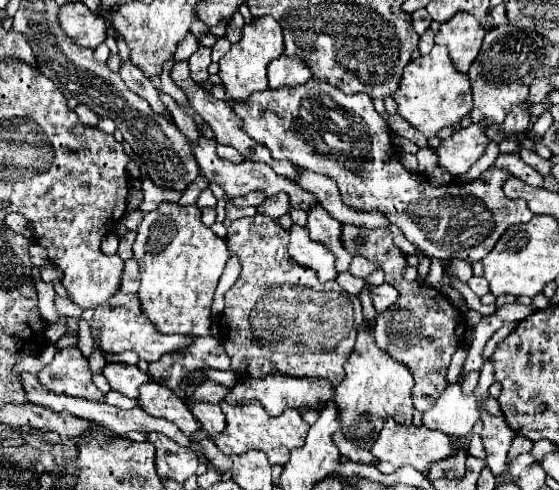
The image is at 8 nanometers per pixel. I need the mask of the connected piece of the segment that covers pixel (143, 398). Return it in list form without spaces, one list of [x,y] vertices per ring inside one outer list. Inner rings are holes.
[[[155,382],[143,384],[139,388],[139,402],[151,416],[173,422],[187,438],[191,438],[201,428],[199,420],[191,416],[191,410],[183,404],[183,400],[165,386],[159,386]]]

